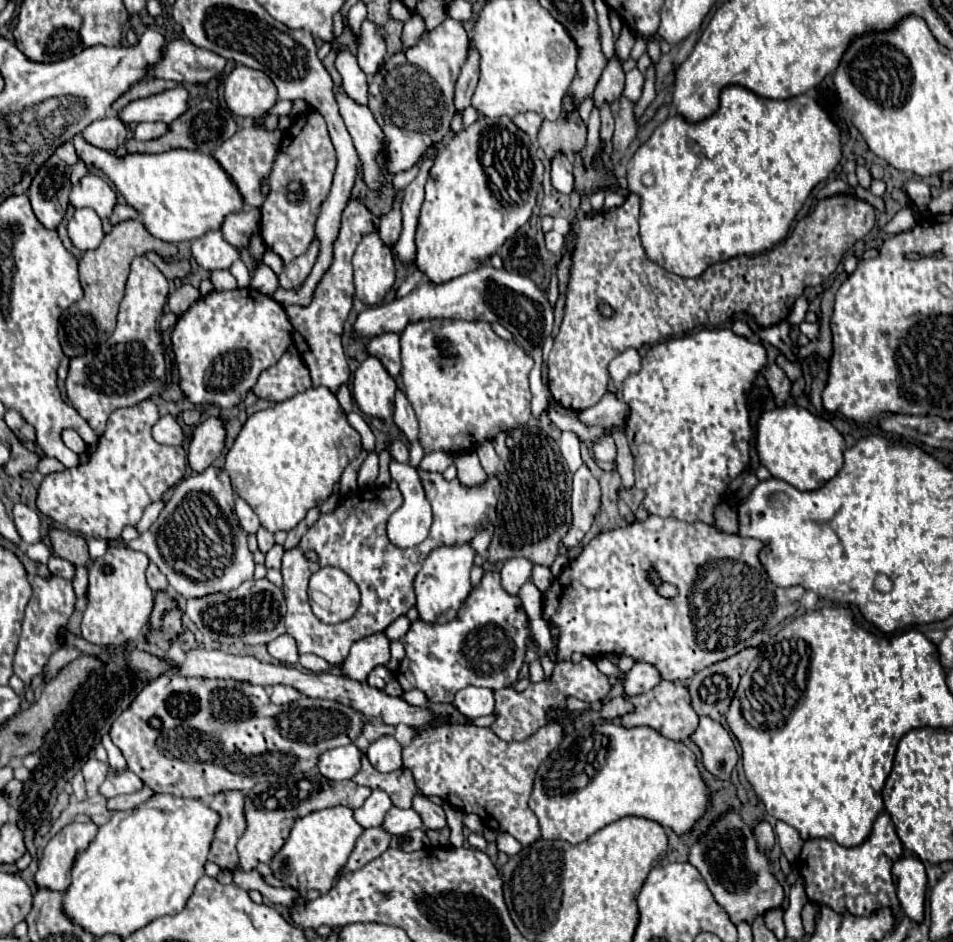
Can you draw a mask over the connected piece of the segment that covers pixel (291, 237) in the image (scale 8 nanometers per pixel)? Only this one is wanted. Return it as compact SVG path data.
M310 110L304 118L296 118L285 130L272 174L268 178L270 192L262 204L260 236L264 244L276 252L284 264L302 256L314 240L314 224L320 204L330 192L336 170L336 154L326 130L326 122L318 110Z

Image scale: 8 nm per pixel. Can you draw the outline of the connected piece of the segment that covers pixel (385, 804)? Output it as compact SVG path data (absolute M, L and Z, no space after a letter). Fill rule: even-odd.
M372 790L372 794L366 798L366 802L354 810L354 820L362 828L380 826L390 808L392 808L392 802L390 802L388 794L384 794L382 790Z

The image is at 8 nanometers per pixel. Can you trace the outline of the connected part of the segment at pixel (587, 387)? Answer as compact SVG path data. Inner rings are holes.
M630 194L626 198L626 202L618 208L612 208L612 210L606 210L606 212L600 212L600 214L594 214L594 216L580 216L578 218L578 228L576 228L576 246L572 250L572 266L570 266L570 278L568 278L568 286L566 286L566 304L564 304L564 318L562 318L562 326L560 326L560 332L558 336L554 338L554 348L548 356L548 388L550 388L550 394L552 398L562 406L562 408L568 408L568 410L584 410L584 408L590 408L592 404L596 404L604 394L606 394L606 366L612 358L616 358L620 352L624 352L626 348L640 348L644 344L656 344L658 340L662 338L668 338L668 336L682 336L686 332L692 332L696 328L702 328L702 326L722 326L724 322L728 322L730 318L734 318L736 314L750 314L758 326L766 328L766 326L774 326L782 320L788 318L794 302L804 294L804 288L806 286L820 286L838 266L838 262L842 260L844 252L858 240L862 240L872 228L874 228L874 208L864 202L864 200L858 200L854 196L846 196L846 194L840 194L840 196L832 196L832 198L826 198L826 200L820 200L816 204L816 208L812 210L812 214L804 216L802 220L798 220L796 228L792 230L792 234L782 240L778 246L774 246L774 250L770 252L764 252L764 254L758 254L758 256L738 256L738 258L732 258L728 262L718 262L718 264L712 264L708 270L704 270L702 276L698 278L680 278L668 270L664 270L662 266L658 266L656 262L648 260L644 250L642 250L642 244L640 244L640 236L638 236L638 198L634 194ZM600 302L606 302L614 314L610 318L604 318L598 310L598 304Z

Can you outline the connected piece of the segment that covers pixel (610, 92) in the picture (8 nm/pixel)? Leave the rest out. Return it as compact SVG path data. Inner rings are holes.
M614 54L610 58L610 62L608 62L596 90L594 90L594 96L592 96L594 104L602 106L604 98L608 98L608 102L614 102L616 98L620 98L622 92L624 92L624 78L626 78L626 74L622 70L622 60Z

